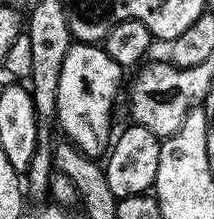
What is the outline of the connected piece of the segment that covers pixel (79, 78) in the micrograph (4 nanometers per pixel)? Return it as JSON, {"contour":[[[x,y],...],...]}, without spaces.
{"contour":[[[72,42],[63,61],[57,87],[55,119],[66,134],[64,136],[91,158],[100,158],[106,152],[111,111],[119,93],[121,75],[123,68],[98,44]]]}

